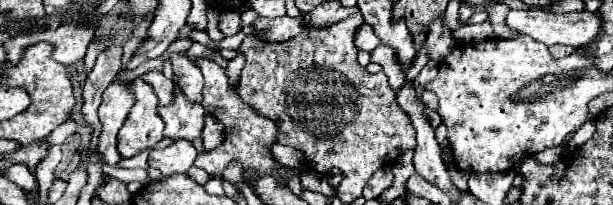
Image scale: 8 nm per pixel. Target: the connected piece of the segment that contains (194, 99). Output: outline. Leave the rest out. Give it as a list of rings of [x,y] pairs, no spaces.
[[[173,53],[171,55],[171,65],[173,65],[173,73],[175,73],[175,81],[179,91],[191,101],[191,103],[201,103],[203,95],[203,75],[201,71],[197,71],[197,67],[181,53]]]

